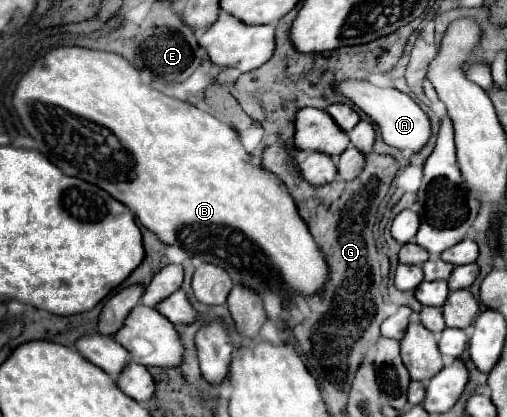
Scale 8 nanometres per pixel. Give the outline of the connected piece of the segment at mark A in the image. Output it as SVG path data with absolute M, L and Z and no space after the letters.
M343 81L337 85L337 89L349 97L357 107L361 107L371 119L373 123L379 125L381 129L381 137L387 145L405 151L405 153L419 153L431 139L431 121L425 115L425 111L405 93L397 91L397 89L383 89L383 87L375 87L369 81Z

